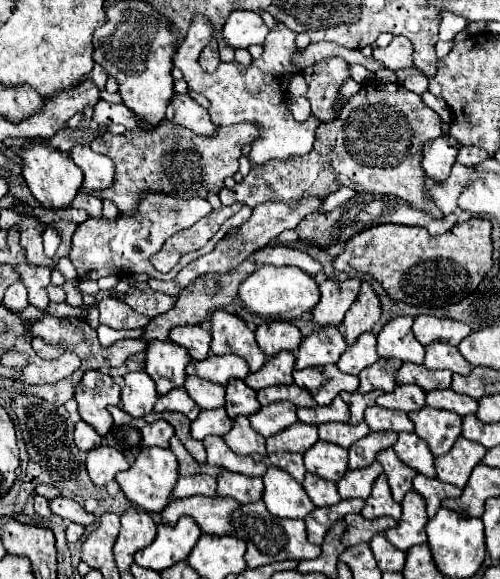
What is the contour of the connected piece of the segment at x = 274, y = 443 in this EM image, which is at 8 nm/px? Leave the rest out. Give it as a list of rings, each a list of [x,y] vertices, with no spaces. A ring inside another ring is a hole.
[[[296,421],[290,425],[290,429],[284,429],[282,433],[276,433],[274,437],[266,439],[268,453],[276,451],[292,451],[292,453],[304,453],[318,441],[318,429],[314,425],[306,425]]]

